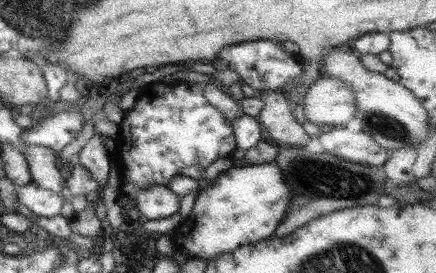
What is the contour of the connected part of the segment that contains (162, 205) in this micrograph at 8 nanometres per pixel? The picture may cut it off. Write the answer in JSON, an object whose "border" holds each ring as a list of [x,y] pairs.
{"border":[[[150,185],[136,197],[135,208],[143,220],[171,217],[178,209],[178,197],[167,186]]]}

